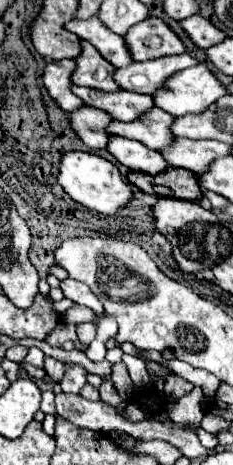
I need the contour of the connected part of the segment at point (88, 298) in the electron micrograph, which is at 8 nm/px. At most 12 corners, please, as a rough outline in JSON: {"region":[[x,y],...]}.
{"region":[[73,278],[61,280],[61,290],[73,302],[103,314],[99,298]]}

